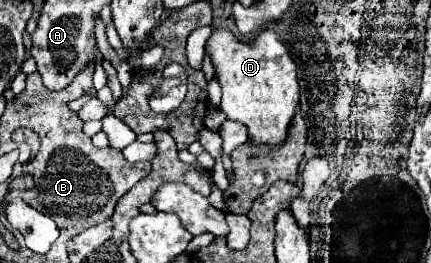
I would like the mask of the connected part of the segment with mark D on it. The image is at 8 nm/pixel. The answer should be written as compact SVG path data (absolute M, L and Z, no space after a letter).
M215 30L207 40L207 52L213 58L215 74L223 88L221 112L227 120L241 122L249 130L249 144L253 148L277 148L287 140L291 120L299 106L297 68L279 36L263 30L253 42L239 42L229 30Z

